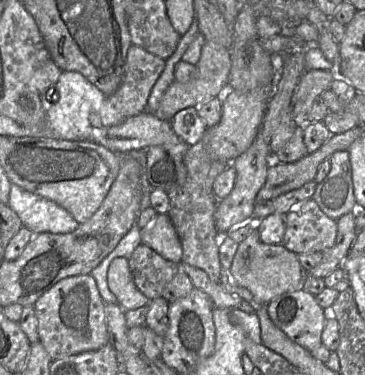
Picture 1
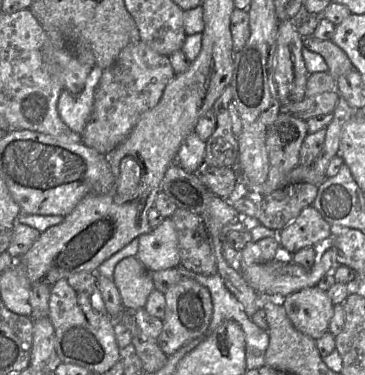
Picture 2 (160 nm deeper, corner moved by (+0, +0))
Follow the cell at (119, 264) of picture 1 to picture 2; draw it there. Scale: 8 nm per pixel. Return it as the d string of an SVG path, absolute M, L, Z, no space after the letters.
M136 256L126 257L116 264L112 279L119 290L124 309L136 311L145 308L154 289L151 273Z

